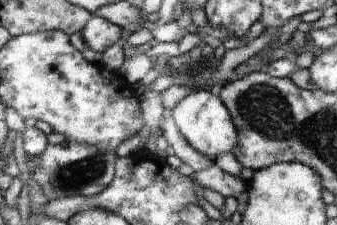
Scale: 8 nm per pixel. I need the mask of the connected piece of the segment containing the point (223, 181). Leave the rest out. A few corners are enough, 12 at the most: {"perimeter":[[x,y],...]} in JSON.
{"perimeter":[[216,164],[196,172],[203,188],[238,200],[248,182]]}

